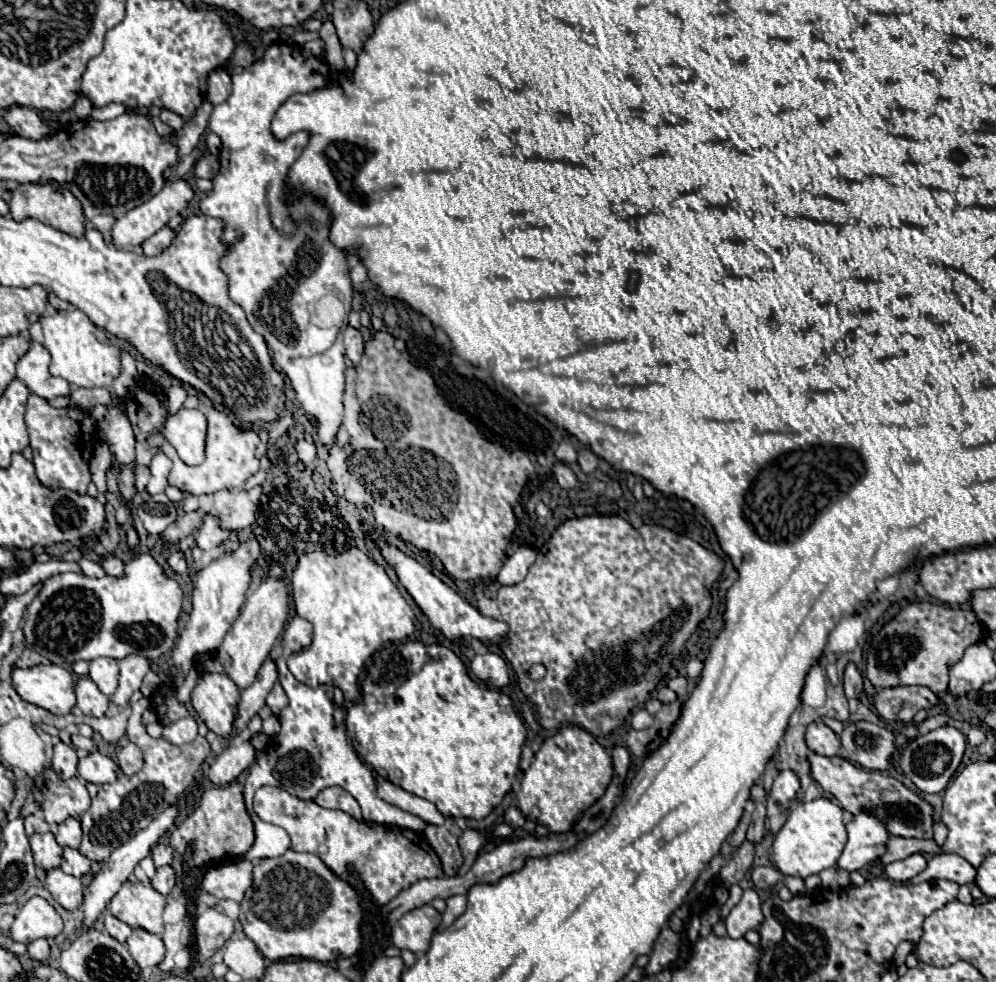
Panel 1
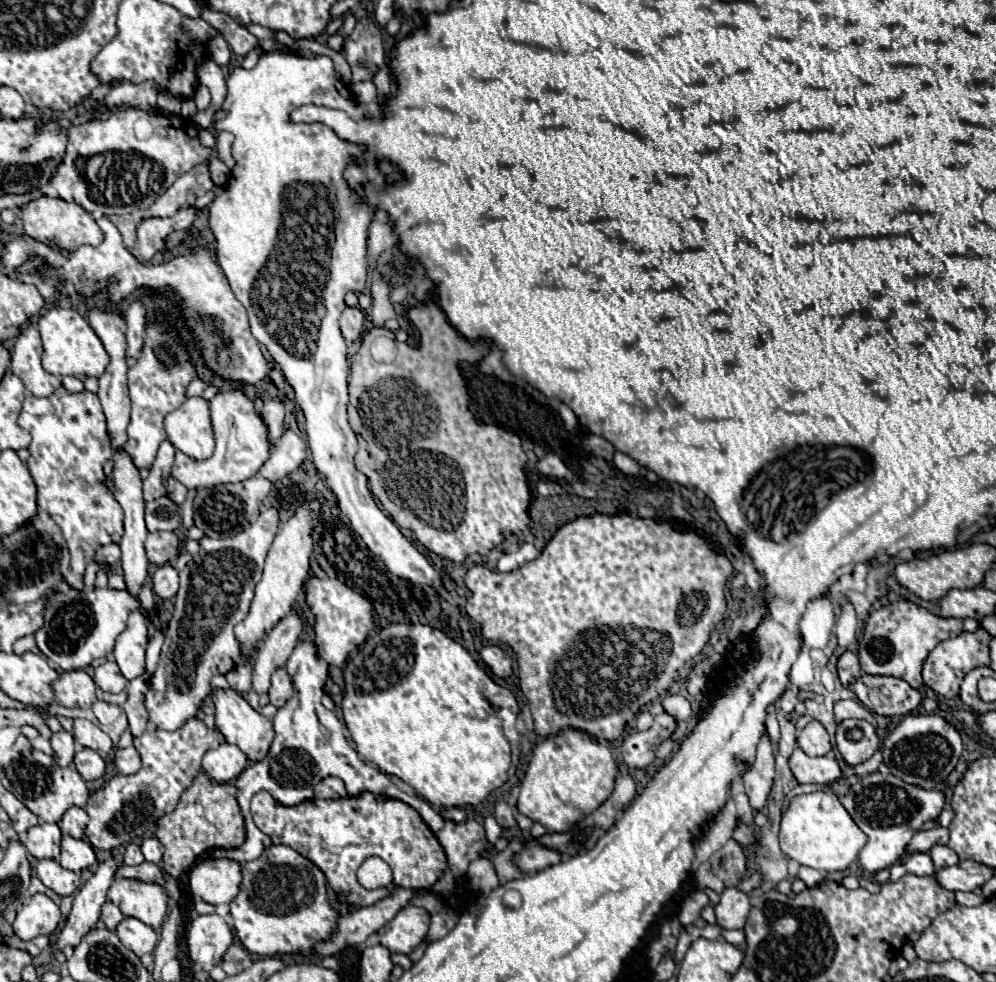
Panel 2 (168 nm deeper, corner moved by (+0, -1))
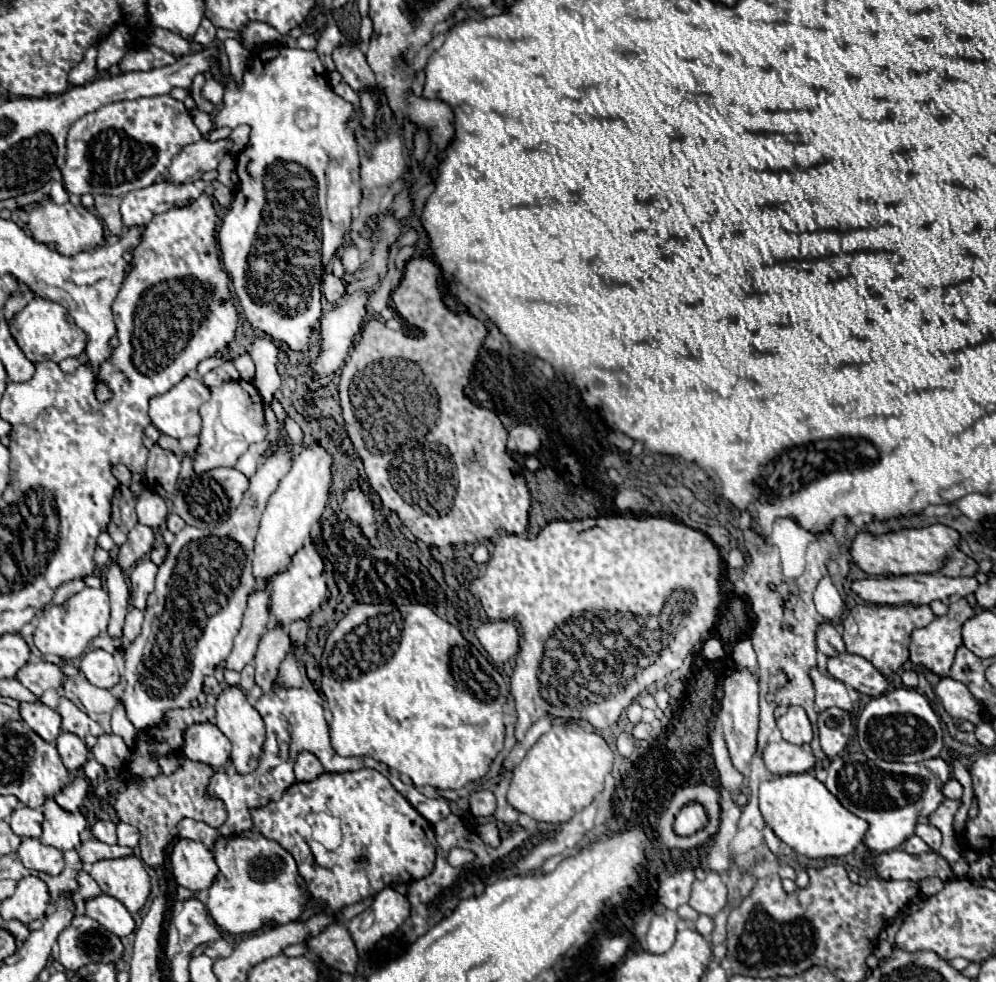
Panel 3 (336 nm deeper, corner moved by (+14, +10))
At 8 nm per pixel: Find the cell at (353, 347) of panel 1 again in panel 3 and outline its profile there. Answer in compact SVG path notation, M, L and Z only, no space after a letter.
M326 269L324 277L322 277L322 295L330 301L330 303L340 303L342 301L342 291L344 291L344 283L342 279L338 279L332 269Z

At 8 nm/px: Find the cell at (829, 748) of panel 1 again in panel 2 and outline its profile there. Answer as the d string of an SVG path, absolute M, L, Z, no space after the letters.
M812 720L800 734L798 734L798 746L808 754L808 756L826 756L832 750L830 736L826 728Z

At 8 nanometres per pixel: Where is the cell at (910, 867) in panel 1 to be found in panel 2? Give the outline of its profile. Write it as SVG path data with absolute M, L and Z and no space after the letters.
M916 852L916 854L910 854L906 856L904 860L896 862L892 868L892 880L900 880L902 876L906 874L914 874L914 876L928 876L928 874L934 874L936 868L932 864L932 858L928 854L922 854L922 852Z

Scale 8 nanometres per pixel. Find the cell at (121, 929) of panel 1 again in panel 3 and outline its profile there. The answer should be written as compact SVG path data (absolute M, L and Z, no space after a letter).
M82 869L78 871L76 881L78 881L78 891L80 891L80 895L84 899L92 899L92 897L98 897L102 893L100 887L98 887L98 883L86 871L82 871Z

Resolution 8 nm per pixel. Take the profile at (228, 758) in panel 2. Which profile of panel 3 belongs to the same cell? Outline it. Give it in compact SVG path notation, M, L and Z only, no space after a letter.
M194 723L184 731L182 751L192 761L222 767L230 759L230 749L228 737L212 723Z

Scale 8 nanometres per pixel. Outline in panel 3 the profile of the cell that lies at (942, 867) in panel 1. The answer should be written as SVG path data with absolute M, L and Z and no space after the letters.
M920 823L920 825L916 827L916 835L922 837L934 851L940 849L942 835L940 835L940 831L938 831L934 825L930 825L930 823Z

